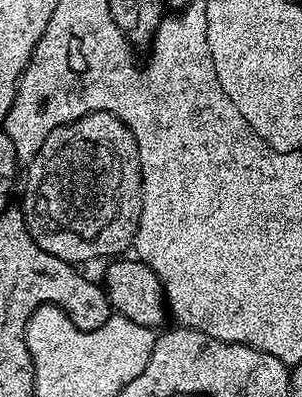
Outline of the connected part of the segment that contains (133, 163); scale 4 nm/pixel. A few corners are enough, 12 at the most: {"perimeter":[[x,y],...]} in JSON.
{"perimeter":[[104,111],[26,164],[33,241],[66,263],[122,256],[141,221],[131,130]]}

